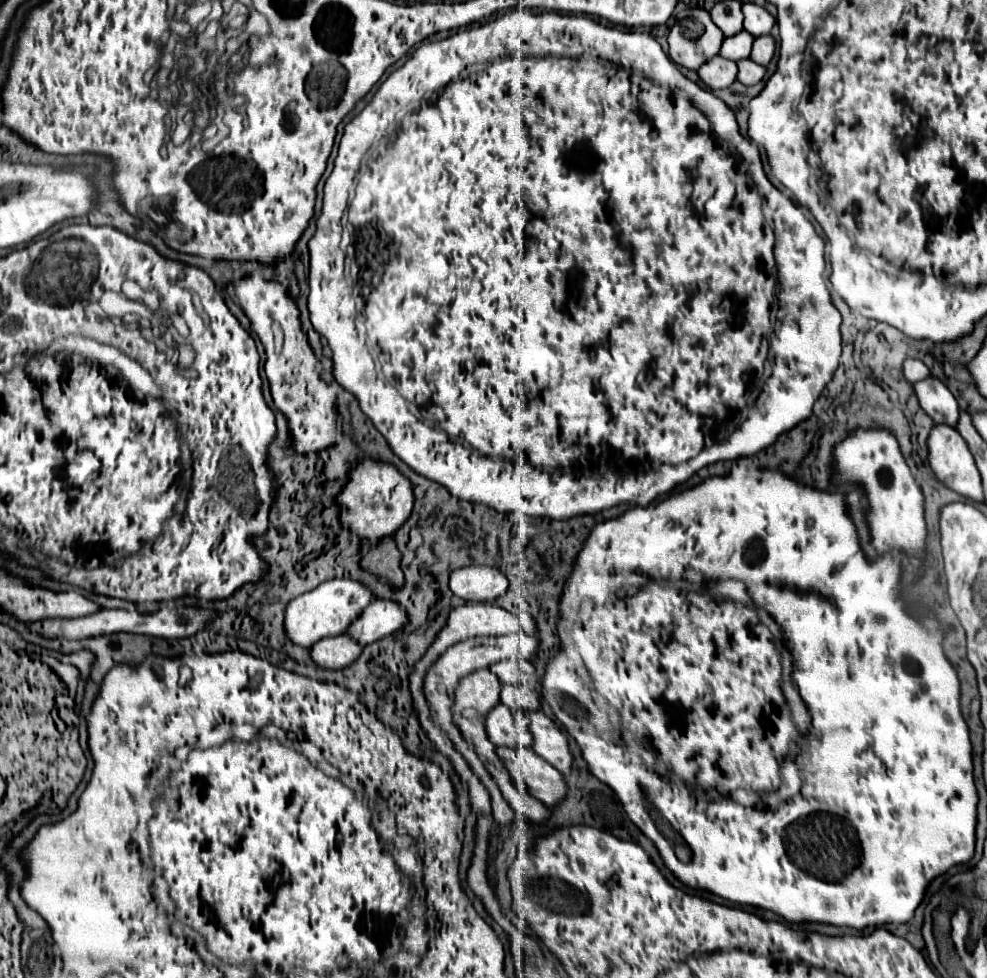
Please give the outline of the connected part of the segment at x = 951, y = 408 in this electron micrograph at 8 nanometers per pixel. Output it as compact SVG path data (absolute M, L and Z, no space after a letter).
M925 378L921 382L913 384L915 394L919 398L921 408L935 420L935 424L949 424L955 426L959 420L959 404L955 402L955 396L939 382L939 378Z

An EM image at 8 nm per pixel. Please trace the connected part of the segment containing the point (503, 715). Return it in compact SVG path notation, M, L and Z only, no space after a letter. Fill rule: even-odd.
M505 704L495 706L485 718L487 736L497 746L519 746L519 728L515 722L515 710Z

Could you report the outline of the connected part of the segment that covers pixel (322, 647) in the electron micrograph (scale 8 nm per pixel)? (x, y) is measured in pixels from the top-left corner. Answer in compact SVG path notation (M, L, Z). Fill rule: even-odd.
M349 634L327 636L315 642L315 646L311 646L313 660L323 668L333 668L333 670L353 664L361 656L361 652L363 644L355 642L355 638L351 638Z

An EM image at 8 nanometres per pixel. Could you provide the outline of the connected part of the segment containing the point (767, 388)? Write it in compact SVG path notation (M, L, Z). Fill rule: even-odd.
M513 10L513 12L509 12L509 14L503 14L503 16L501 16L501 18L497 18L497 20L493 20L493 22L487 22L487 24L483 24L483 26L477 26L477 28L469 28L469 30L463 30L463 32L459 32L459 34L455 34L455 36L451 36L451 38L447 38L447 40L441 40L441 42L429 42L429 44L421 44L421 46L419 46L419 48L417 48L417 50L415 50L415 54L413 54L413 56L411 56L411 58L409 58L409 60L407 60L407 62L405 62L405 64L403 64L403 66L401 66L401 68L397 68L397 70L395 70L395 72L409 72L409 74L405 74L405 76L399 76L399 74L395 74L395 76L393 76L393 74L391 74L391 78L389 78L389 80L385 80L385 82L383 82L383 84L381 84L381 86L379 86L379 90L377 90L377 92L375 92L375 96L373 96L373 98L371 98L371 102L369 102L369 104L367 104L367 106L365 106L365 108L363 108L363 110L361 110L361 112L359 112L359 114L357 114L357 116L355 116L355 118L353 118L353 120L351 120L351 122L349 122L349 124L347 124L347 126L345 126L345 132L343 132L343 138L341 138L341 144L339 144L339 156L337 156L337 160L335 160L335 168L333 168L333 172L331 172L331 176L329 176L329 178L327 178L327 182L325 182L325 188L323 188L323 192L325 192L325 198L323 198L323 210L321 210L321 216L319 216L319 218L317 218L317 230L315 230L315 236L313 236L313 238L311 238L311 240L309 240L309 254L311 254L311 274L309 274L309 288L311 288L311 292L309 292L309 298L307 298L307 300L309 300L309 312L311 312L311 322L313 322L313 326L315 326L315 330L317 330L317 332L319 332L319 334L321 334L321 336L325 336L325 338L327 338L327 344L329 344L329 348L331 348L331 352L333 352L333 362L335 362L335 366L333 366L333 374L335 374L335 380L337 380L337 382L339 382L339 384L341 384L341 386L343 386L343 388L345 388L345 390L349 390L349 392L351 392L351 394L355 394L355 396L357 396L357 400L359 400L359 404L361 404L361 410L363 410L363 412L365 412L365 414L367 414L367 416L369 416L369 418L371 418L371 420L373 420L373 422L375 422L375 424L377 424L377 430L379 430L379 432L381 432L381 434L383 434L383 436L385 436L385 438L387 438L387 442L389 442L389 446L391 446L391 450L393 450L393 452L395 452L395 454L397 454L397 456L399 456L399 458L401 458L401 460L403 460L403 462L405 462L405 464L409 464L409 466L411 466L411 468L413 468L413 470L415 470L415 472L419 472L419 474L423 474L423 476L427 476L427 478L429 478L429 480L433 480L433 482L437 482L437 484L443 484L443 486L445 486L445 488L447 488L447 490L449 490L449 492L451 492L451 494L453 494L453 496L457 496L457 498L461 498L461 500L469 500L469 502L479 502L479 504L487 504L487 506L491 506L491 508L493 508L493 510L497 510L497 512L523 512L523 502L531 502L531 514L527 514L527 516L535 516L535 518L555 518L555 520L569 520L569 518L573 518L573 516L579 516L579 514L597 514L597 512L601 512L601 510L605 510L605 508L611 508L611 506L617 506L617 504L621 504L621 502L633 502L633 504L649 504L649 502L651 502L651 500L653 500L653 498L655 498L655 496L659 496L659 494L663 494L663 492L669 492L669 490L671 490L671 488L673 488L673 486L675 486L675 484L681 484L681 482L685 482L685 480L687 480L687 478L689 478L689 476L691 476L691 474L695 474L695 472L697 472L697 470L701 470L701 468L703 468L703 466L709 466L709 464L713 464L713 462L719 462L719 460L731 460L731 458L739 458L739 456L753 456L753 454L757 454L757 452L759 452L759 450L763 450L763 448L767 448L767 446L771 446L771 444L773 444L773 442L775 442L775 440L777 440L777 436L779 436L779 434L783 434L783 432L787 432L787 430L791 430L791 428L795 428L795 426L797 426L797 424L799 424L799 422L803 422L803 420L807 420L807 418L809 418L809 416L811 416L811 408L813 408L813 404L815 404L815 400L818 400L818 398L819 398L819 397L820 397L820 396L821 396L821 392L823 392L823 388L825 388L825 386L827 386L827 382L829 382L829 380L831 380L831 378L833 378L833 374L835 374L835 370L837 370L837 366L839 366L839 356L841 356L841 332L839 332L839 326L841 326L841 314L839 314L839 310L837 310L837 308L835 308L835 306L833 306L833 302L831 302L831 298L829 298L829 288L827 288L827 284L825 284L825 276L823 276L823 272L825 272L825 259L824 259L824 254L825 254L825 245L826 245L826 243L825 243L825 242L826 242L826 241L825 241L825 239L824 239L824 238L823 238L823 237L821 237L821 236L819 236L819 234L817 234L817 232L815 232L815 228L813 228L813 224L811 224L811 220L809 220L809 218L807 218L807 216L805 216L805 214L803 214L803 210L801 210L801 208L799 208L799 206L795 206L795 204L793 204L793 202L791 202L791 198L787 198L787 196L785 196L785 194L783 194L783 192L779 192L779 190L777 190L777 188L775 188L775 186L773 186L773 184L771 184L771 182L769 182L769 180L767 180L767 176L765 176L765 170L763 170L763 162L761 162L761 152L759 152L759 148L757 148L757 146L753 146L753 142L751 142L751 140L749 140L749 138L745 138L745 136L743 136L743 134L741 134L741 132L739 132L739 126L737 126L737 118L735 118L735 112L733 112L733 110L731 110L731 108L729 108L729 106L727 106L727 104L725 104L725 102L723 102L723 100L721 100L721 98L717 98L717 96L715 96L715 94L713 94L713 92L711 92L711 90L705 90L705 88L701 88L701 86L697 86L697 84L695 84L695 82L691 82L691 80L689 80L689 78L685 78L685 76L683 76L683 74L681 74L681 72L679 72L679 68L677 68L677 66L675 66L675 62L671 62L671 58L669 58L669 56L667 56L667 54L665 54L665 52L663 52L663 48L661 48L661 44L659 44L659 42L657 42L657 40L655 40L655 38L653 38L653 36L651 36L651 34L647 34L647 32L621 32L621 30L617 30L617 28L607 28L607 26L601 26L601 24L599 24L599 23L597 23L597 22L593 22L593 20L589 20L589 17L587 17L587 16L585 16L585 15L584 15L584 16L583 16L583 15L563 15L563 14L557 14L557 12L531 12L531 10ZM763 202L767 202L767 206L771 206L771 214L775 214L775 222L774 222L774 233L775 233L775 238L777 238L777 240L775 240L775 246L774 246L774 250L773 250L773 251L774 251L774 257L775 257L775 261L776 261L776 266L777 266L777 270L778 270L778 285L777 285L777 289L776 289L776 297L777 297L777 299L779 299L779 314L777 314L777 322L775 322L775 330L773 330L773 334L771 334L771 350L769 350L769 340L767 340L767 338L765 338L765 336L763 336L763 330L771 330L771 328L769 328L769 300L775 300L775 278L773 278L773 274L771 274L771 276L769 276L769 272L761 272L761 242L765 242L765 224L763 224L763 222L765 222L765 216L763 216L763 208L761 208L761 206L763 206ZM355 235L359 235L359 242L361 242L361 250L359 250L359 252L361 252L361 260L363 260L363 272L367 272L367 274L369 274L369 276L367 276L367 278L365 278L365 284L367 284L367 286L365 286L365 288L366 288L366 289L363 289L363 288L361 288L361 287L363 287L363 286L364 286L364 281L363 281L363 280L362 280L362 279L361 279L361 277L360 277L360 275L359 275L359 271L360 271L360 269L361 269L361 267L360 267L360 265L359 265L359 263L358 263L358 261L357 261L357 256L356 256L356 245L355 245L355 243L354 243L354 238L355 238ZM767 352L769 352L769 362L771 362L771 368L773 368L773 372L771 372L771 376L769 376L769 380L767 380L767 384L765 384L765 386L763 386L763 392L761 392L761 394L759 394L759 396L757 396L757 400L755 400L755 404L753 404L753 408L751 408L751 414L749 414L749 416L747 416L747 418L745 418L745 420L743 420L743 422L741 422L741 424L739 424L739 427L738 427L738 428L737 428L737 429L736 429L736 430L735 430L735 426L737 426L737 422L735 422L735 420L737 420L737 416L739 416L739 412L741 412L741 408L745 408L745 404L747 404L747 386L749 386L749 380L751 380L751 376L753 376L753 374L757 374L757 376L763 376L763 362L765 362L765 360L767 360ZM407 400L409 400L409 402L411 402L411 404L415 404L415 406L417 406L417 408L419 408L419 417L418 417L418 416L417 416L417 415L415 415L415 414L414 414L414 413L412 413L412 412L411 412L411 410L407 410ZM701 450L703 450L703 452L705 452L705 456L703 456L703 458L695 458L695 456L697 456L697 454L699 454L699 452L701 452ZM517 454L523 454L523 456L525 456L525 458L527 458L527 462L529 462L529 464L533 464L533 466L527 466L527 462L515 462L515 456L517 456Z

